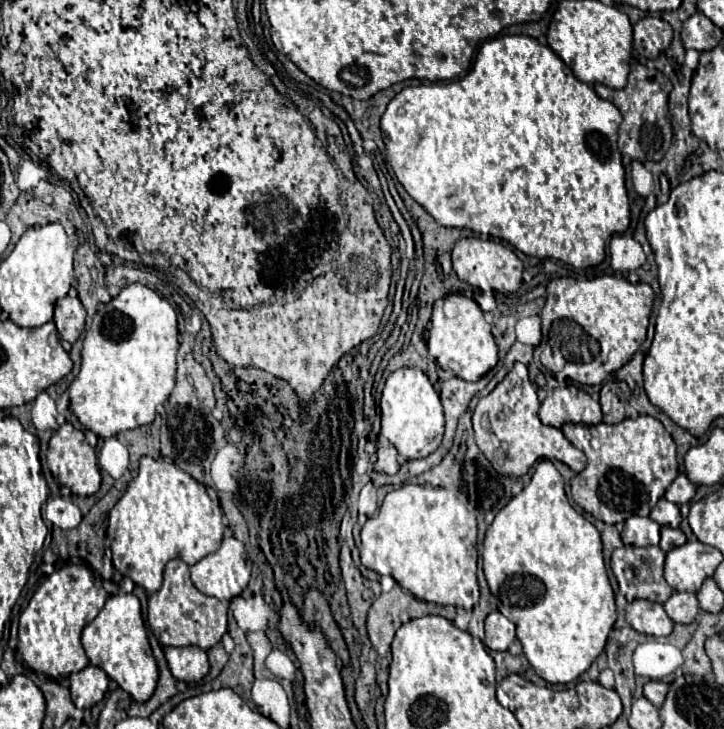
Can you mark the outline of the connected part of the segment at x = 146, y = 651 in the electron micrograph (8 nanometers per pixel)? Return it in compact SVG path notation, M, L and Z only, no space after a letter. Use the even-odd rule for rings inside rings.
M121 593L109 597L101 613L83 629L81 643L89 663L101 667L137 703L145 703L153 695L157 685L157 665L149 647L141 605L135 595Z

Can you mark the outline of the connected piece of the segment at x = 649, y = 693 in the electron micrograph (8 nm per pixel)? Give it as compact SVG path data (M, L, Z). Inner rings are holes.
M649 681L649 683L645 685L645 697L647 697L655 707L661 707L661 705L663 705L665 695L667 695L667 683L663 683L663 681Z

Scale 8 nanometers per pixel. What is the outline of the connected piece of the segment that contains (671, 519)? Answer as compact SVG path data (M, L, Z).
M665 497L659 499L659 503L651 509L649 515L653 521L657 521L661 527L679 527L681 523L681 513L675 503L669 503Z

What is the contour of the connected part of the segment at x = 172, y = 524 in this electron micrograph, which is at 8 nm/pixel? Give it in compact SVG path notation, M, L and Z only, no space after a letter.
M141 457L137 477L109 513L106 533L111 539L115 569L153 593L161 587L163 569L169 559L185 559L187 565L195 565L219 549L223 529L221 507L209 499L205 485L170 460Z

